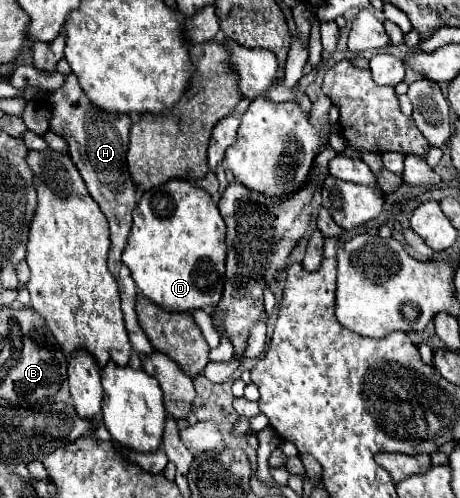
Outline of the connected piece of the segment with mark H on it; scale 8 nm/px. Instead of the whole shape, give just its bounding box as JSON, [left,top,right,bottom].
[46,75,152,353]

